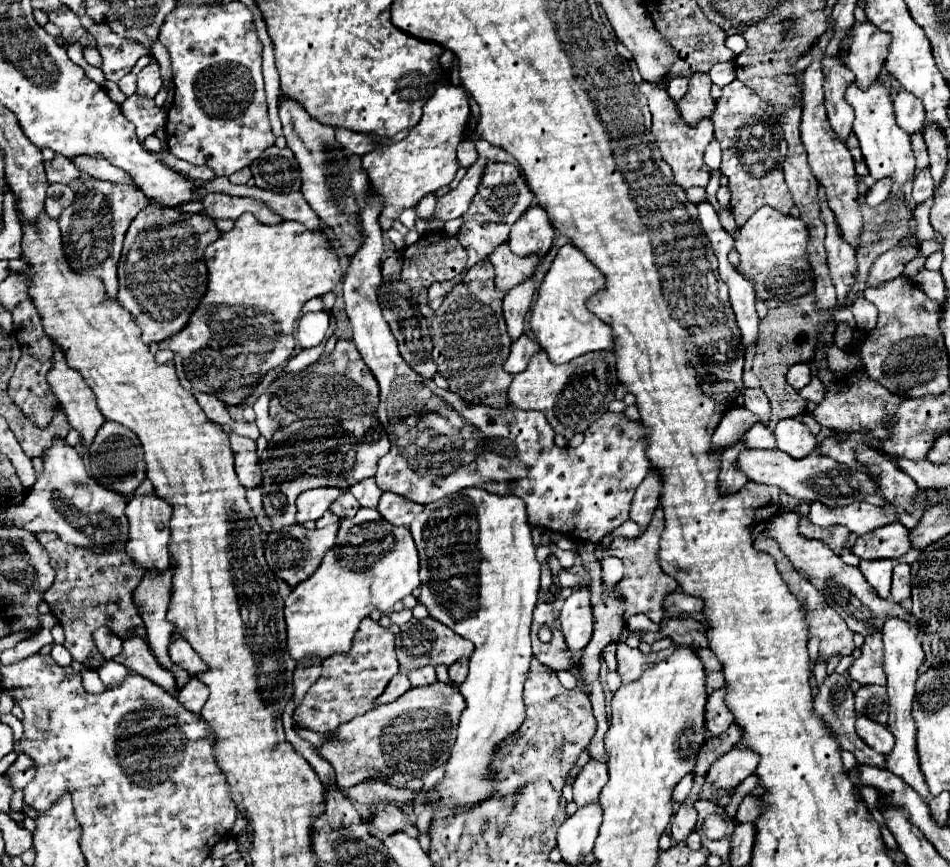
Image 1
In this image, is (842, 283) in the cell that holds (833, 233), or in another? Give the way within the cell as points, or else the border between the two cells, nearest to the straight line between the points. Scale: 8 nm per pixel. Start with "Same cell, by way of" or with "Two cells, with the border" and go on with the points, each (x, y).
Same cell, by way of (839, 281)

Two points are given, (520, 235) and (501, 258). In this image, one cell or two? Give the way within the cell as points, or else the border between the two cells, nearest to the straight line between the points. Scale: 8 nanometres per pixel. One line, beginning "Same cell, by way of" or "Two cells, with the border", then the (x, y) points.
Two cells, with the border (508, 242), (510, 249), (515, 254), (526, 257), (534, 253), (538, 253), (539, 256), (544, 255)

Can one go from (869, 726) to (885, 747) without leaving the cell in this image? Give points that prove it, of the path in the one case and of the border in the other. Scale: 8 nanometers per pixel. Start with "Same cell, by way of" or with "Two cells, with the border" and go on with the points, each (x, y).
Same cell, by way of (887, 739)

